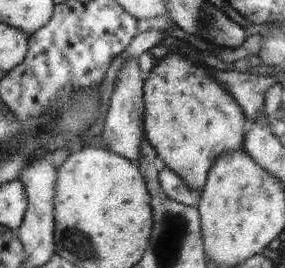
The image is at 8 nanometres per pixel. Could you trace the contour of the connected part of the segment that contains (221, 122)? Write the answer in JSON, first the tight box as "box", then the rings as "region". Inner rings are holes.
{"box":[144,53,247,191],"region":[[[167,53],[144,79],[144,133],[155,149],[156,155],[166,167],[175,171],[189,188],[202,191],[207,173],[215,159],[223,151],[238,151],[244,148],[247,130],[244,128],[246,116],[226,87],[223,75],[204,65],[193,64],[178,53]]]}

